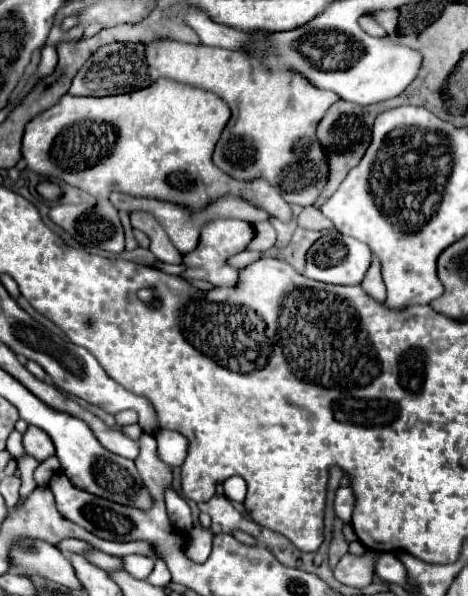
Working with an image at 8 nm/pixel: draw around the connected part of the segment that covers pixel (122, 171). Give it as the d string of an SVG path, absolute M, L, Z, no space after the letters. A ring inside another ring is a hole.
M157 80L155 84L121 96L107 98L77 98L65 94L53 108L39 114L25 128L21 154L25 166L33 174L63 174L69 176L69 186L75 186L83 192L89 192L97 198L95 206L55 206L49 210L49 218L67 232L75 242L87 248L105 250L111 254L121 254L125 240L123 228L117 218L115 208L109 204L111 192L123 192L129 196L147 196L155 200L169 200L173 204L183 204L187 212L199 212L207 204L215 202L223 196L237 196L237 180L223 174L211 162L211 154L215 142L219 140L221 130L229 120L227 104L215 96L213 92L203 92L197 88L189 88L185 84L177 84L173 80ZM141 132L153 134L151 144L141 142Z

